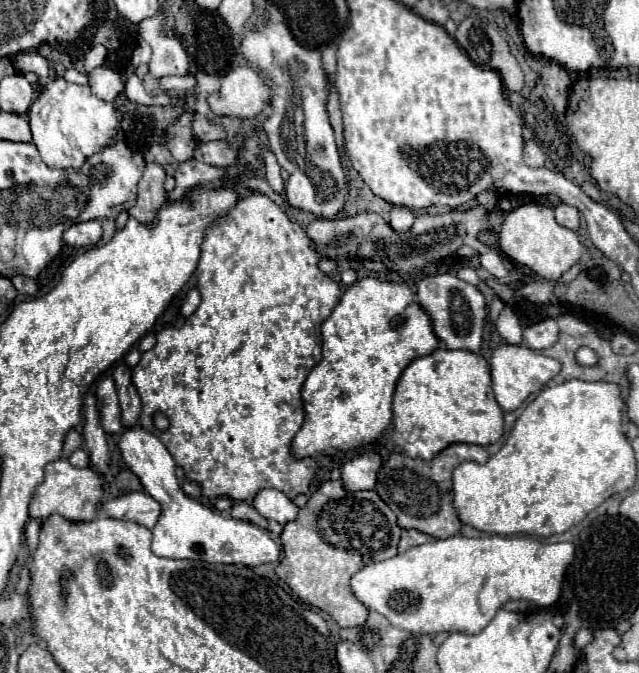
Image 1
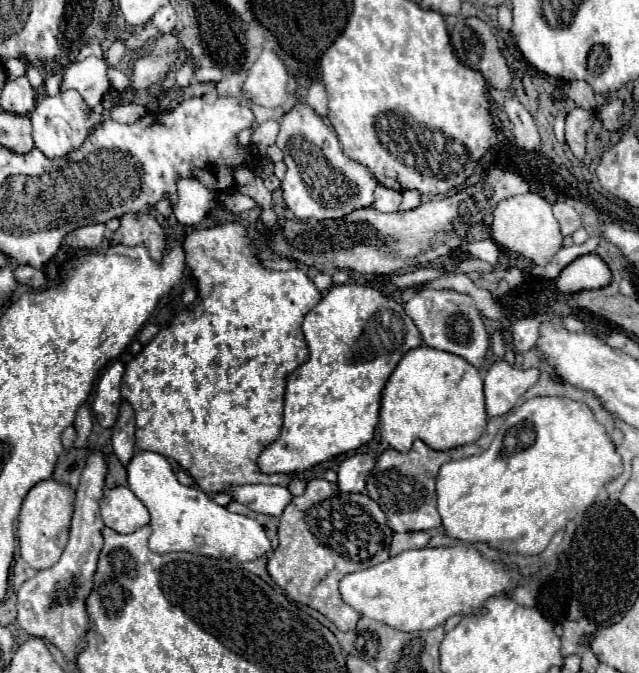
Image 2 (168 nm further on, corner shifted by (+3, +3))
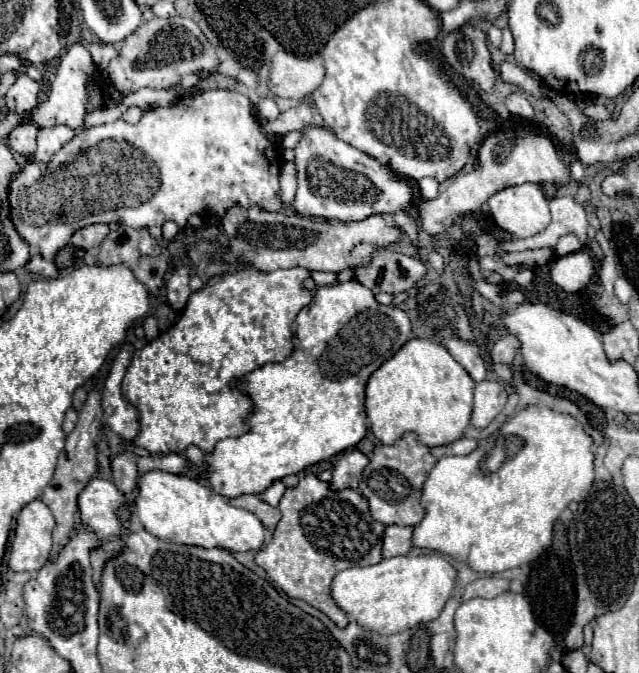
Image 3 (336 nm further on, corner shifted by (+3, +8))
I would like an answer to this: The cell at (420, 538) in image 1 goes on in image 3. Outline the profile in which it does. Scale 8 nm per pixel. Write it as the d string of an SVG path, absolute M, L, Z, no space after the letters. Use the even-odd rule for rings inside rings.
M388 525L384 529L382 537L382 557L398 557L398 555L408 555L412 549L410 543L412 537L412 527L400 527L400 525Z

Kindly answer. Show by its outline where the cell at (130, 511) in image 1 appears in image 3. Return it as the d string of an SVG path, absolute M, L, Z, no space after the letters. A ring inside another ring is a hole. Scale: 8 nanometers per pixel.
M94 477L78 495L80 521L88 525L100 541L106 537L122 535L126 531L120 527L116 509L128 501L130 499L124 493L120 493L114 483Z

